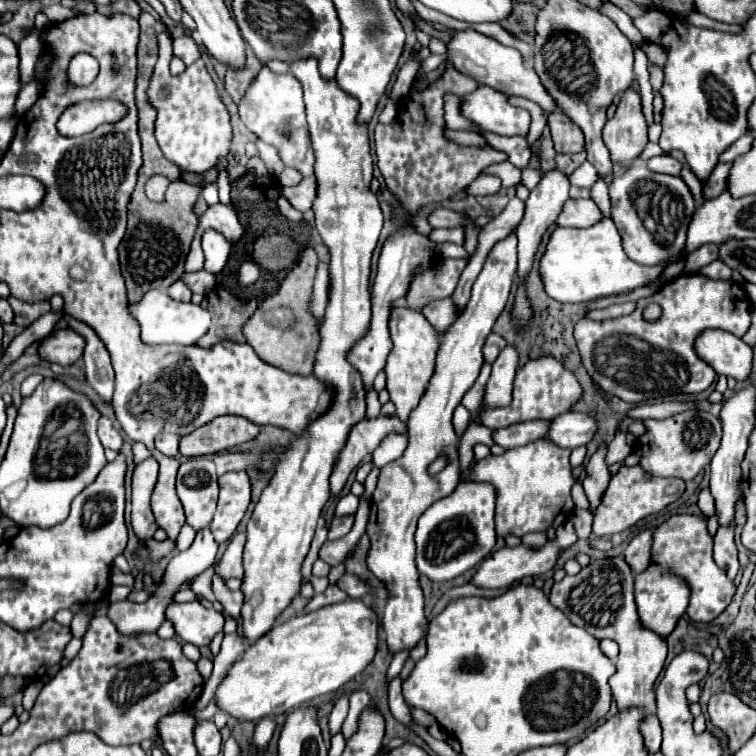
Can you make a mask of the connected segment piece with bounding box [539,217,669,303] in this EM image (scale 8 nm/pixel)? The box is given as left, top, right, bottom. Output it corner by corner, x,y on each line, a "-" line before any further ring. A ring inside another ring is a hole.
603,217
603,221
599,221
599,225
591,225
587,229
565,229
565,227
555,227
555,231
551,233
549,237
549,243
545,247
545,253
541,257
541,263
539,263
539,275
541,275
541,281
543,281
543,287
545,287
545,293
555,299
555,301
561,301
561,303
587,303
587,301
593,301
593,299
599,299
599,297
607,297
607,295
621,295
621,293
627,293
627,291
633,291
637,287
643,287
647,285
649,281
653,281
661,269
667,265
669,261
665,263
659,263
659,265
653,265
653,267
643,267
643,265
637,265
635,261
631,261
625,251
623,251
623,245
621,245
621,235
615,227
615,223
607,217

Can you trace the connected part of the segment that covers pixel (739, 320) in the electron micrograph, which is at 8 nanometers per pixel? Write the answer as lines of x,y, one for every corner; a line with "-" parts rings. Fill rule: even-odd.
683,273
673,281
667,281
655,295
639,299
637,301
637,309
629,315
617,317
617,319
605,319
605,321
591,321
591,319
581,319
575,325
575,341
583,359
583,367
587,369
589,377
609,395
615,395
619,399
623,399
625,403
641,403
641,401
651,401
651,399
661,399
665,395
671,393
701,393
705,391
713,379
715,379
715,371
701,361
695,351
693,351
693,341
695,337
703,331
703,329
725,329
737,337
741,337
751,325
749,319
749,299
743,291
743,287
739,287
733,281
711,281
699,273
-
649,303
659,303
663,309
663,315
657,323
647,323
641,317
641,311
649,305

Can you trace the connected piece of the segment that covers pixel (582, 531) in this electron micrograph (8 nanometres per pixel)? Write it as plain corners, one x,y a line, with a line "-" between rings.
575,509
573,515
571,515
571,523
575,525
575,531
577,531
577,537
579,539
589,539
591,537
591,521
593,521
593,515
585,509

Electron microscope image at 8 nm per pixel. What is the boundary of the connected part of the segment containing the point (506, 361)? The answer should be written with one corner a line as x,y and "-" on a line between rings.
505,347
493,363
493,371
485,389
483,405
487,407
509,405
515,369
517,369
517,351
515,347

